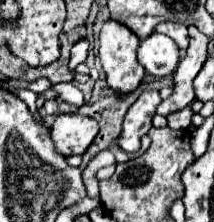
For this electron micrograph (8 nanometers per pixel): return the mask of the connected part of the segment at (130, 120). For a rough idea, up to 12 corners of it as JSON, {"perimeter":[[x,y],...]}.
{"perimeter":[[145,91],[129,107],[119,135],[125,151],[137,151],[161,105],[159,91]]}

